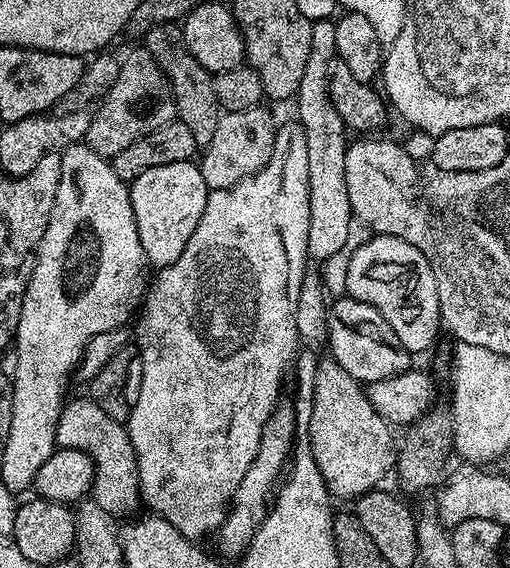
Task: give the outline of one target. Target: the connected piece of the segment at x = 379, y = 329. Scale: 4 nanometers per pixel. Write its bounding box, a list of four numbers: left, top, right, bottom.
[327,296,411,384]

